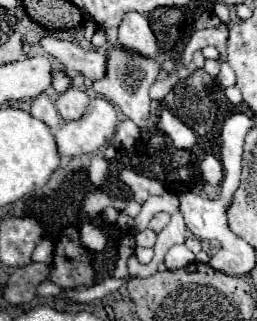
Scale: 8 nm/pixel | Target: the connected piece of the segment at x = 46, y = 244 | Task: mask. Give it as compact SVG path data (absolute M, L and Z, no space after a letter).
M42 239L40 245L36 247L32 259L34 259L34 261L40 261L40 263L52 261L52 259L54 259L54 243L52 243L50 239Z

